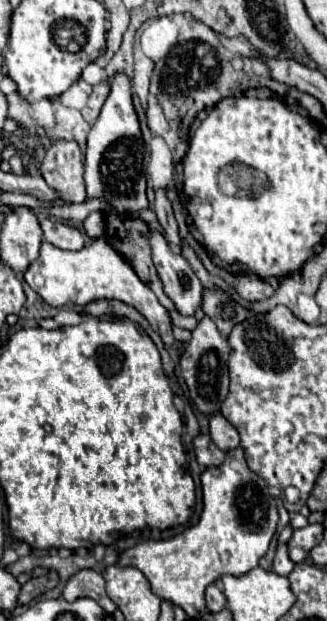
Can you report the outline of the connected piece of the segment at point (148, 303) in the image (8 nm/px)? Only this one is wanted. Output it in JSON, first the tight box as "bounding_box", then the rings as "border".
{"bounding_box":[25,237,175,349],"border":[[[99,237],[93,245],[83,247],[81,251],[63,251],[43,241],[37,261],[25,273],[25,281],[51,307],[63,307],[69,303],[87,305],[95,299],[123,301],[127,305],[133,305],[149,321],[149,325],[161,335],[167,349],[175,341],[167,309],[157,301],[155,293],[137,277],[137,273],[117,255],[117,251],[103,237]]]}

